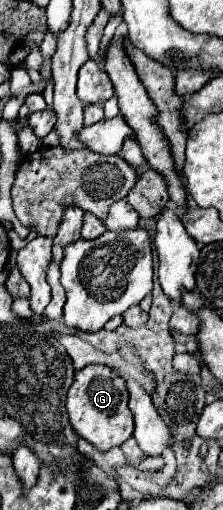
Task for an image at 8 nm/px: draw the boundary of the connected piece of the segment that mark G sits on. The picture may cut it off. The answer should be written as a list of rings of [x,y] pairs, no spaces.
[[[87,365],[75,371],[75,381],[67,393],[67,413],[75,433],[95,445],[99,451],[123,445],[133,435],[133,417],[129,409],[129,391],[123,377],[107,365]]]

